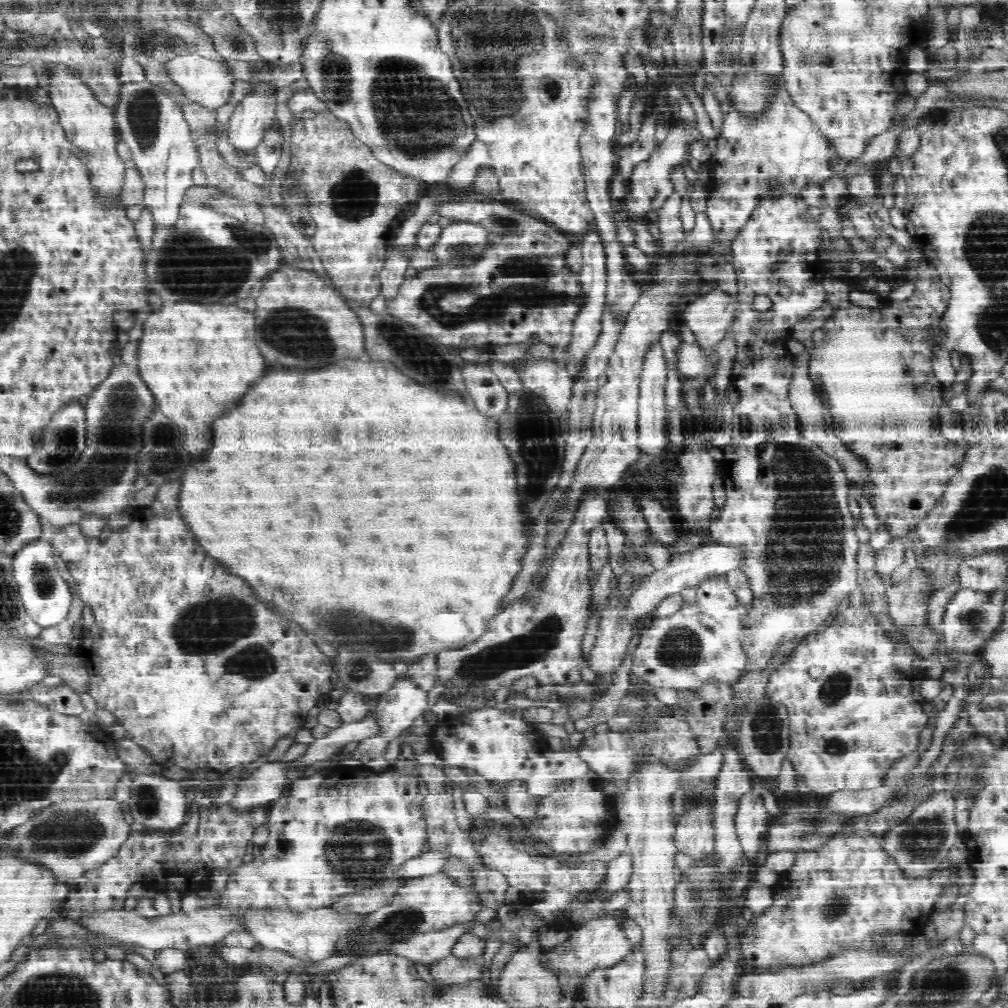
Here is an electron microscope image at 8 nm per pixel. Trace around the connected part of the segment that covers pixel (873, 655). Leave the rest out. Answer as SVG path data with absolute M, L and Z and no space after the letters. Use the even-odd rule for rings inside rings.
M862 604L857 608L846 608L844 612L838 614L836 618L830 619L820 630L808 633L801 639L801 644L794 650L794 654L784 663L772 676L766 688L765 699L768 702L778 702L785 707L788 713L789 730L790 730L790 750L788 752L787 761L792 768L802 778L804 786L812 788L818 794L830 794L837 790L844 789L869 789L881 785L881 776L883 772L899 758L907 757L909 754L915 753L918 745L918 736L928 723L929 714L924 711L924 700L917 691L919 685L916 670L911 665L912 661L917 657L914 649L904 645L896 645L888 638L885 631L878 626L876 620L866 609L866 605Z

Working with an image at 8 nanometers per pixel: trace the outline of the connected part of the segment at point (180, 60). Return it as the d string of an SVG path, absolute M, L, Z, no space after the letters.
M190 52L182 55L171 53L171 56L162 64L166 69L168 78L171 78L182 88L186 97L202 107L215 110L228 102L234 80L225 73L223 64Z

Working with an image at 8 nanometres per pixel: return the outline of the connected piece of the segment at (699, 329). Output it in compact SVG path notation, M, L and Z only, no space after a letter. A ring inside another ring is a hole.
M700 290L700 298L696 295L684 304L681 315L685 325L690 329L693 342L707 358L716 353L715 346L725 336L734 316L735 298L724 296L720 290L706 292Z

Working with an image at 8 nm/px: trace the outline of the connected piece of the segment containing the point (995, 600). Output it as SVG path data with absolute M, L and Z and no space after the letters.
M960 587L950 596L940 627L948 652L980 653L993 630L996 626L1000 626L1001 602L1004 600L1004 593L1004 587L992 593L981 592L970 587Z

